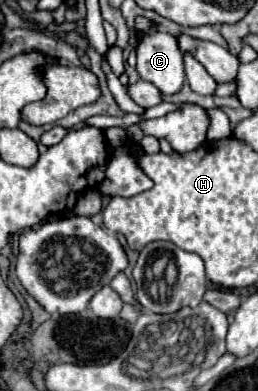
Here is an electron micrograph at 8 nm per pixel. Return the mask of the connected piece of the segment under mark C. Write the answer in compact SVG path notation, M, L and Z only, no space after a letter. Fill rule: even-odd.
M161 31L145 35L135 53L141 79L153 83L163 95L173 95L183 87L183 53L173 35Z

